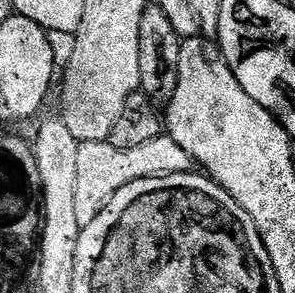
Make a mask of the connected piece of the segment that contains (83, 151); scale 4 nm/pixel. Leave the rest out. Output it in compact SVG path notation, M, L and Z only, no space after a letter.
M169 135L151 139L140 147L118 149L104 141L83 141L78 146L76 155L76 223L79 227L92 223L100 211L128 183L136 183L136 179L145 177L167 177L177 173L188 173L195 168L193 157L180 147Z

